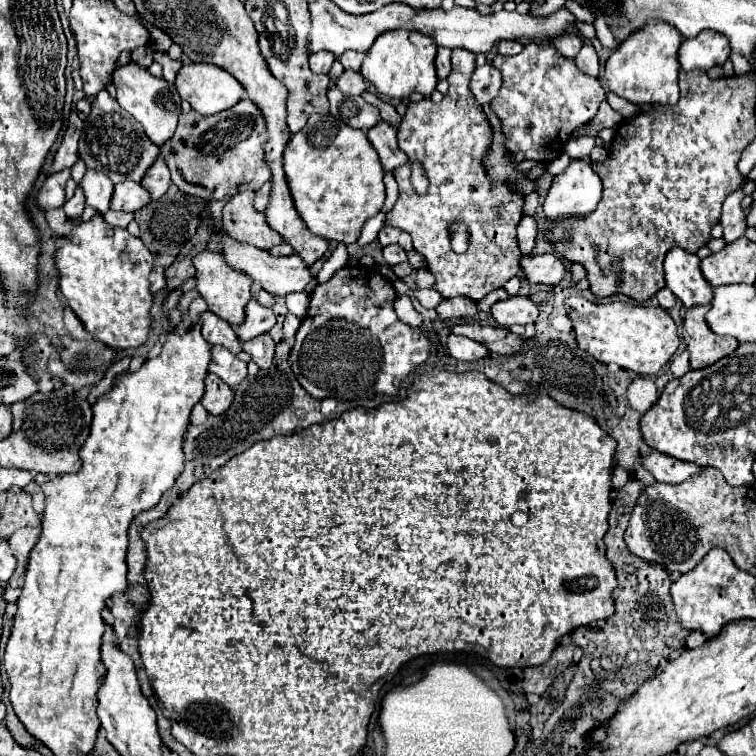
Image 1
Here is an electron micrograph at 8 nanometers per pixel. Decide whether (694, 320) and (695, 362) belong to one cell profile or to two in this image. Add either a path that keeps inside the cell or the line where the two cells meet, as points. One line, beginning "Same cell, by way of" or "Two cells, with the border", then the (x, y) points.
Same cell, by way of (698, 342)

